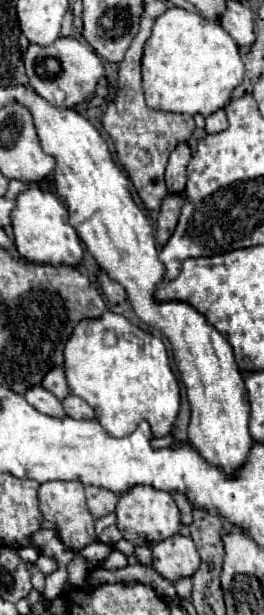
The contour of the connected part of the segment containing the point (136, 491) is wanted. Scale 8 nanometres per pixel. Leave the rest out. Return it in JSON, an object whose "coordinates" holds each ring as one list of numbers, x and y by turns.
{"coordinates":[[137,485,133,487,129,493,121,495,119,497,119,503,117,503,117,527,121,531,121,535,131,541,135,547,141,547,141,545,157,545,173,535,179,535,181,533,181,513,171,497,169,491,161,491,161,489,155,489,155,487,145,487,145,485]]}

